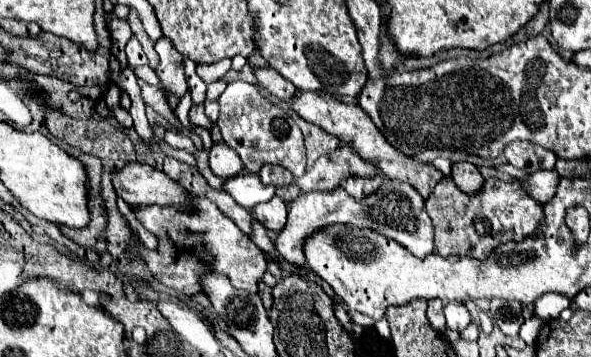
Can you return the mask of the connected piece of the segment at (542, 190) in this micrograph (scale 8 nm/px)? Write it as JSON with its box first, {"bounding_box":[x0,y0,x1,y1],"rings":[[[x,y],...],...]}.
{"bounding_box":[519,169,559,203],"rings":[[[555,169],[553,171],[537,171],[533,175],[527,175],[525,179],[519,179],[519,183],[527,193],[531,193],[533,199],[547,203],[555,195],[555,189],[559,183],[559,173]]]}

